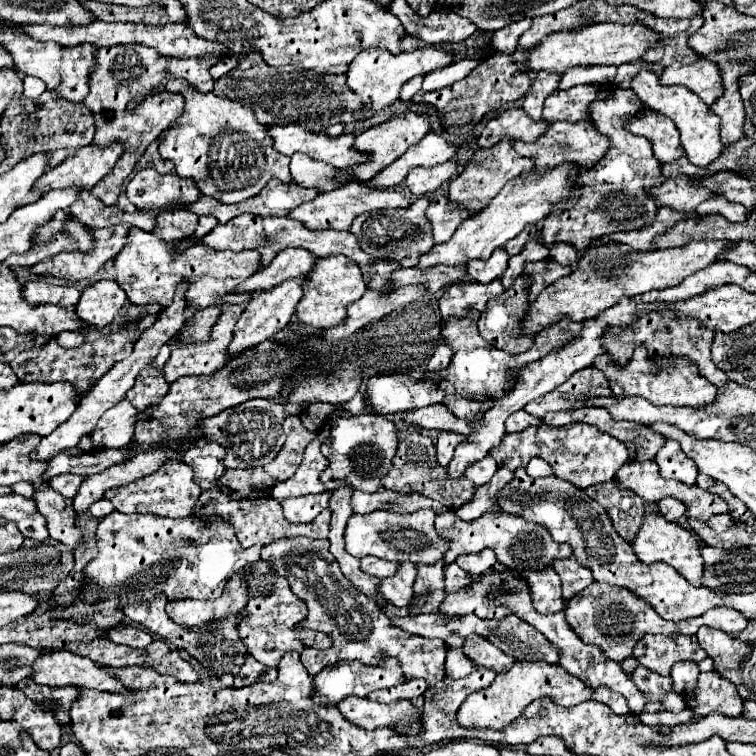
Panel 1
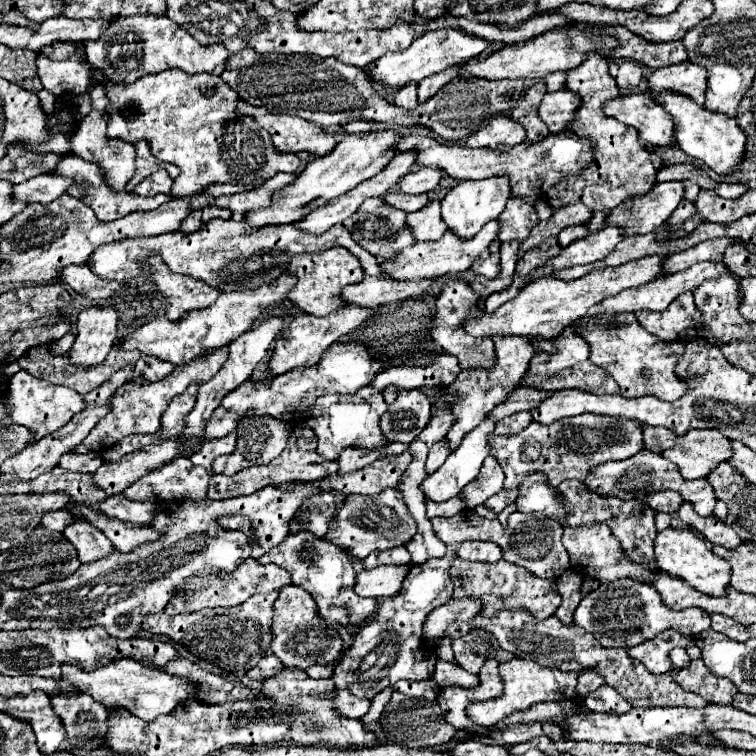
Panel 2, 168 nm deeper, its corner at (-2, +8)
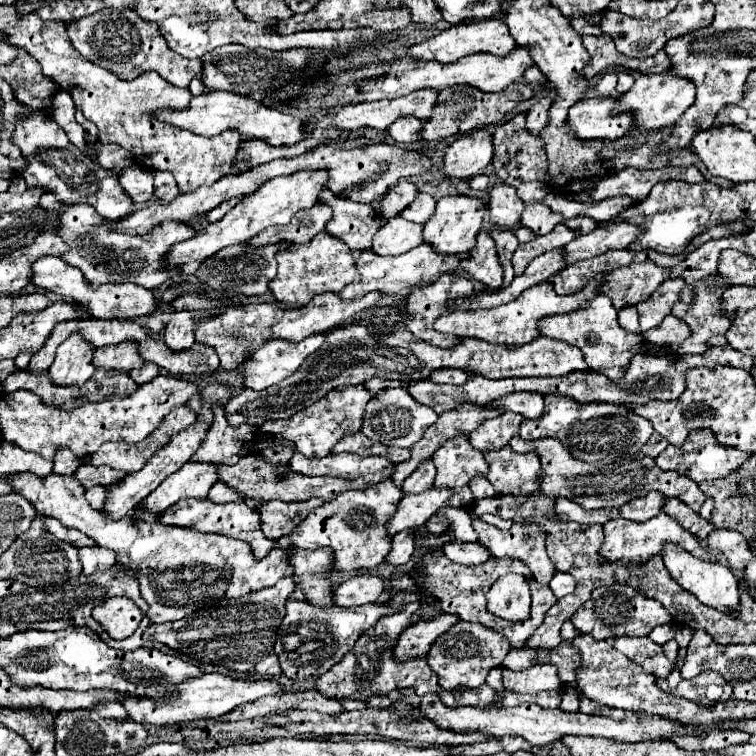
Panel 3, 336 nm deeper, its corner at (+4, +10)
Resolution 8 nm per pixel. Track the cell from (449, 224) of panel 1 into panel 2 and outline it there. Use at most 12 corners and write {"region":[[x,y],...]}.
{"region":[[440,200],[412,212],[406,224],[418,242],[438,240],[448,228],[440,220]]}

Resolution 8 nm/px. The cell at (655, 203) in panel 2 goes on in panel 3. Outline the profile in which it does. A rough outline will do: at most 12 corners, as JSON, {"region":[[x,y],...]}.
{"region":[[628,222],[596,226],[564,246],[566,266],[624,250],[640,234]]}

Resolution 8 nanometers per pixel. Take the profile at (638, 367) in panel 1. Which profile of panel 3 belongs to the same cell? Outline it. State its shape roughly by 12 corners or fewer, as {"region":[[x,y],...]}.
{"region":[[610,298],[542,318],[542,336],[580,348],[588,366],[624,376],[642,346]]}

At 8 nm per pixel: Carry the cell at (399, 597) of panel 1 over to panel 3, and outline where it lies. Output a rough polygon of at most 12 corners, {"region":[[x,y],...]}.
{"region":[[352,576],[334,590],[342,608],[376,602],[384,580]]}

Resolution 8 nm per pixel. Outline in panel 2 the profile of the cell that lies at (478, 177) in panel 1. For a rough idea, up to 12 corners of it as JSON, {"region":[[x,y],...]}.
{"region":[[508,176],[462,180],[442,220],[472,238],[510,198]]}

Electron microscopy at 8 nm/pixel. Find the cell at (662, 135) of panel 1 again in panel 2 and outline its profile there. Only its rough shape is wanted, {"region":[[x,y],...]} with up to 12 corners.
{"region":[[642,92],[610,100],[604,114],[670,146],[676,124]]}

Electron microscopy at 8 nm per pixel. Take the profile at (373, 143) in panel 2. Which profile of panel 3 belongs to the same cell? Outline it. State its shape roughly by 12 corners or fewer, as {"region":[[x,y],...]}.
{"region":[[326,170],[266,182],[196,238],[174,244],[166,266],[194,274],[218,250],[314,206]]}

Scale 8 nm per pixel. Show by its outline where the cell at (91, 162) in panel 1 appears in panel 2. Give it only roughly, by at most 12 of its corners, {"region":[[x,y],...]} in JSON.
{"region":[[46,172],[16,184],[18,200],[50,204],[72,178]]}

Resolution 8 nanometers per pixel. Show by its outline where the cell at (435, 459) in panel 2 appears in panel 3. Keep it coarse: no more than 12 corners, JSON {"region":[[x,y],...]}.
{"region":[[432,460],[422,462],[402,484],[402,492],[420,494],[434,482]]}

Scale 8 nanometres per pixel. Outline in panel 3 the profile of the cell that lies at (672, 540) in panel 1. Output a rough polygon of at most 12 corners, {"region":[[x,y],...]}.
{"region":[[666,544],[664,566],[704,606],[734,614],[740,588],[724,564]]}

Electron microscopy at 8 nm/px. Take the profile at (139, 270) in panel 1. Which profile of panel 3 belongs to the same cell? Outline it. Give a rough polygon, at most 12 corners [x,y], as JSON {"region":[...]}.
{"region":[[172,312],[164,330],[170,350],[194,346],[192,312]]}

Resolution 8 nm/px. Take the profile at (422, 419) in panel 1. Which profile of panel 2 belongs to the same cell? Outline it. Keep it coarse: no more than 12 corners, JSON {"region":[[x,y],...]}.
{"region":[[402,390],[380,420],[390,442],[410,444],[428,424],[432,400]]}

